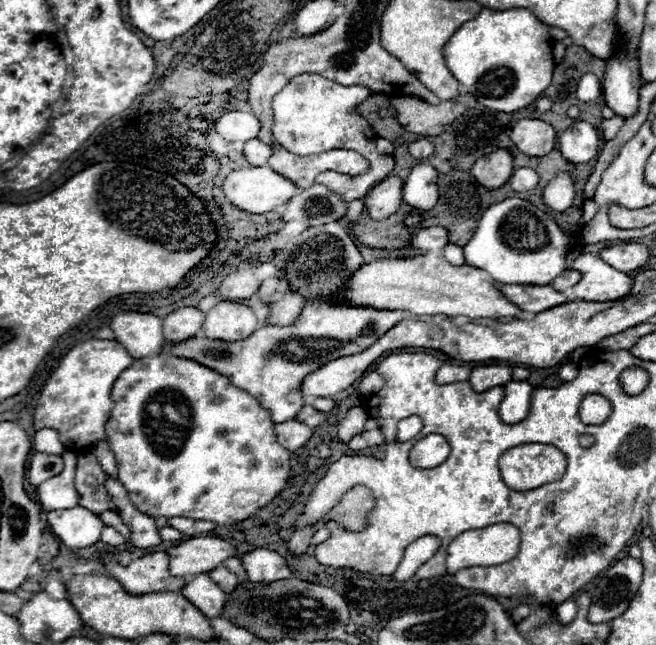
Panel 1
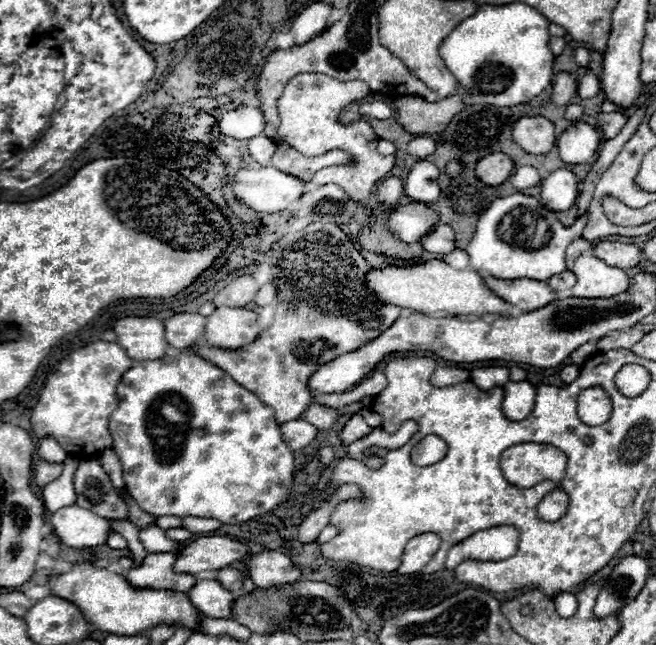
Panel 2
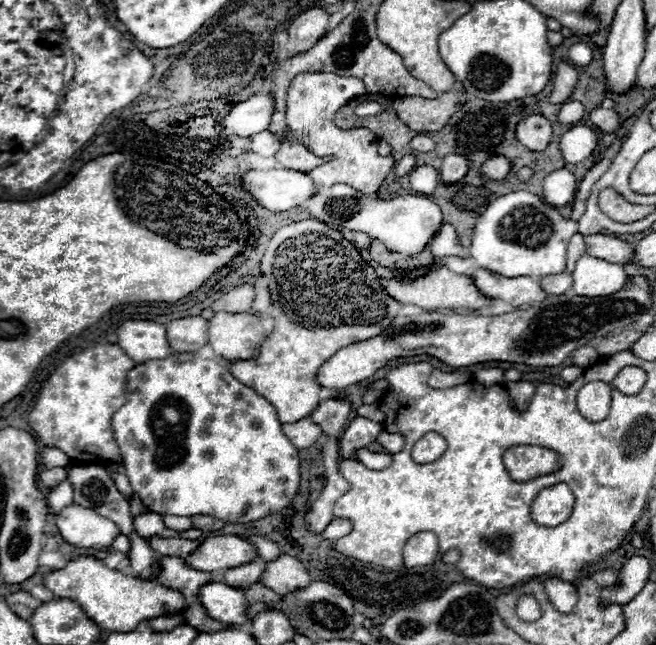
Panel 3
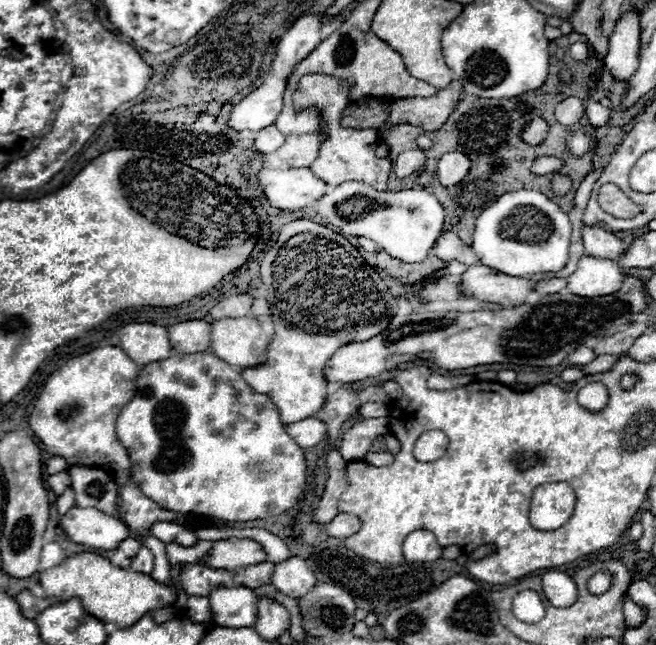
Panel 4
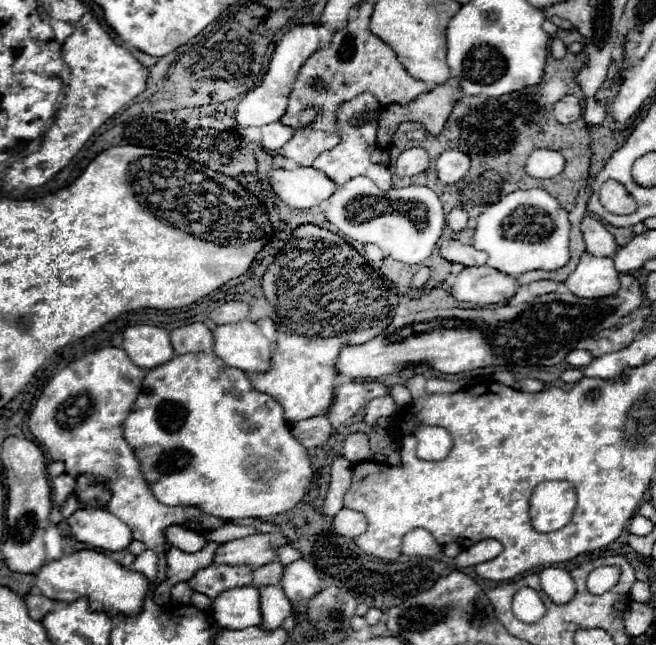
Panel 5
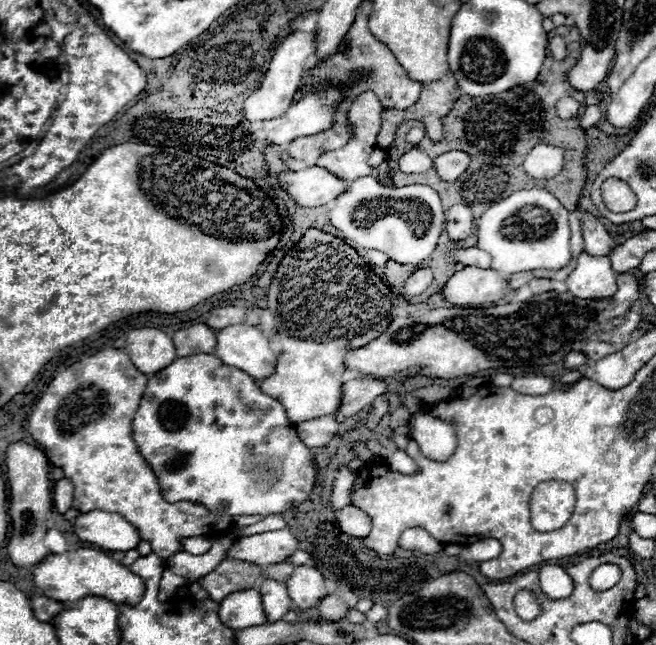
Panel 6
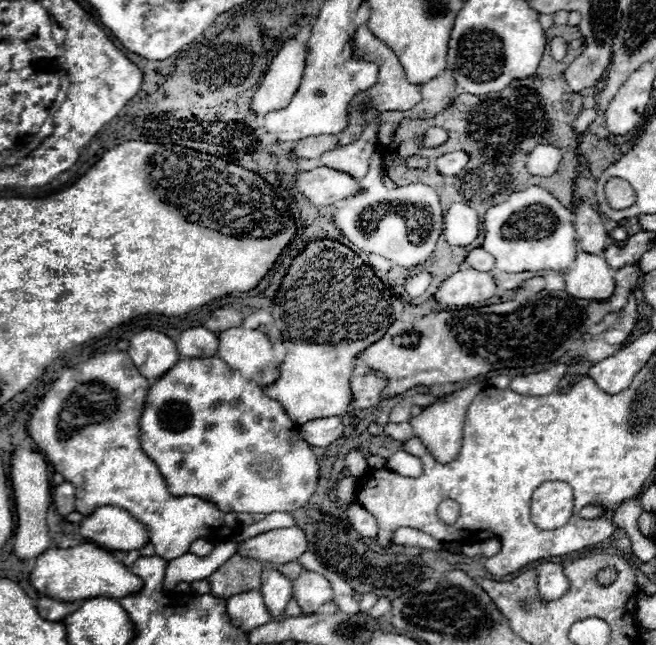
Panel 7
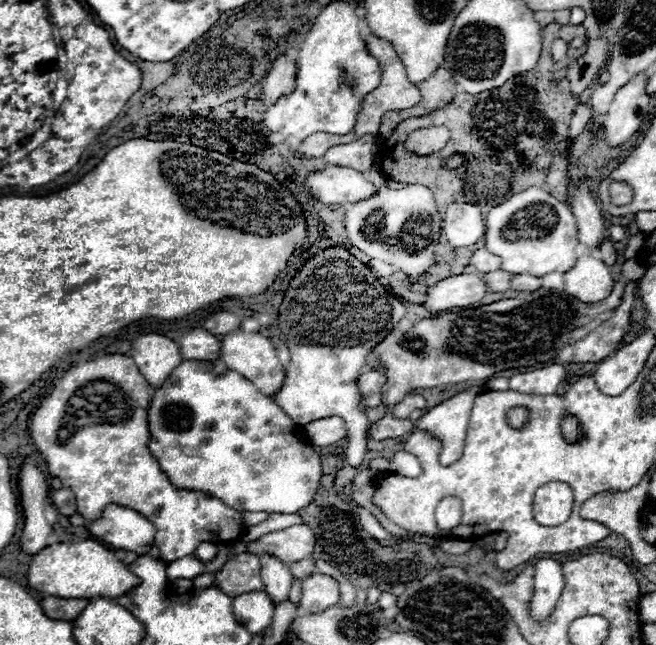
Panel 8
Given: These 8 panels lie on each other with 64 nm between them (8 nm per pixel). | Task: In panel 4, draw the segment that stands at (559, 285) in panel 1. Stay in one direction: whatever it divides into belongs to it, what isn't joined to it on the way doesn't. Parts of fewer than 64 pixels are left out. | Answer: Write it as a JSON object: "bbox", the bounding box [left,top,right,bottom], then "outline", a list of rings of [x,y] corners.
{"bbox":[536,278,567,294],"outline":[[[548,278],[548,280],[540,280],[536,284],[536,292],[538,294],[559,294],[565,292],[567,282],[564,278]]]}

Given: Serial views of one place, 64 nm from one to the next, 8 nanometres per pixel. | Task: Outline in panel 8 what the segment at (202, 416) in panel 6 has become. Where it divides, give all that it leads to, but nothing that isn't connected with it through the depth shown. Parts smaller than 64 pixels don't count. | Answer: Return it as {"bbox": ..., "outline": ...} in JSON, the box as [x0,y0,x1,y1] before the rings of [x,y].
{"bbox":[148,360,322,514],"outline":[[[184,360],[184,364],[172,372],[172,380],[154,392],[152,410],[148,410],[148,414],[152,430],[150,450],[160,460],[160,466],[172,484],[180,488],[204,490],[236,510],[268,514],[300,512],[310,504],[318,490],[322,462],[312,444],[302,438],[300,428],[274,400],[262,396],[250,380],[226,368],[222,360]]]}

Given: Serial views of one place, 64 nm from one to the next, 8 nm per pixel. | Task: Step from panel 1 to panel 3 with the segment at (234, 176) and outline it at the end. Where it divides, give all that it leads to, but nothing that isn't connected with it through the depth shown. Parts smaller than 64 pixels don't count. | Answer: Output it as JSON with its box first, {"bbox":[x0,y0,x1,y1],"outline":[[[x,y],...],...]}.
{"bbox":[242,168,318,212],"outline":[[[286,168],[250,170],[242,180],[256,202],[272,212],[296,208],[318,194],[318,186],[310,178],[310,174]]]}

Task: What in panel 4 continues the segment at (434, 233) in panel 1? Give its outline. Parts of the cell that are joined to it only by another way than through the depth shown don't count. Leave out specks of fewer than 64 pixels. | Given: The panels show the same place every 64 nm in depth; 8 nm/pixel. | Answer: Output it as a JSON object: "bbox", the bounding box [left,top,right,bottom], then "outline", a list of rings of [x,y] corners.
{"bbox":[434,232,480,266],"outline":[[[442,232],[440,240],[434,244],[434,254],[444,260],[444,262],[450,262],[450,260],[458,260],[462,264],[468,264],[468,266],[474,266],[480,262],[480,258],[474,254],[474,250],[470,246],[466,246],[456,234],[452,232]]]}

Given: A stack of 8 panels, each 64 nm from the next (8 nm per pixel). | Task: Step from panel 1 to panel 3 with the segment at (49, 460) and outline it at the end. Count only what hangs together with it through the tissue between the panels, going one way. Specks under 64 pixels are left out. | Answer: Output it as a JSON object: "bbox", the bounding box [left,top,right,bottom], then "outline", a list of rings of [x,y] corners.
{"bbox":[38,468,68,488],"outline":[[[44,468],[40,474],[38,474],[38,484],[42,488],[56,488],[60,482],[64,482],[68,478],[66,474],[66,468]]]}

